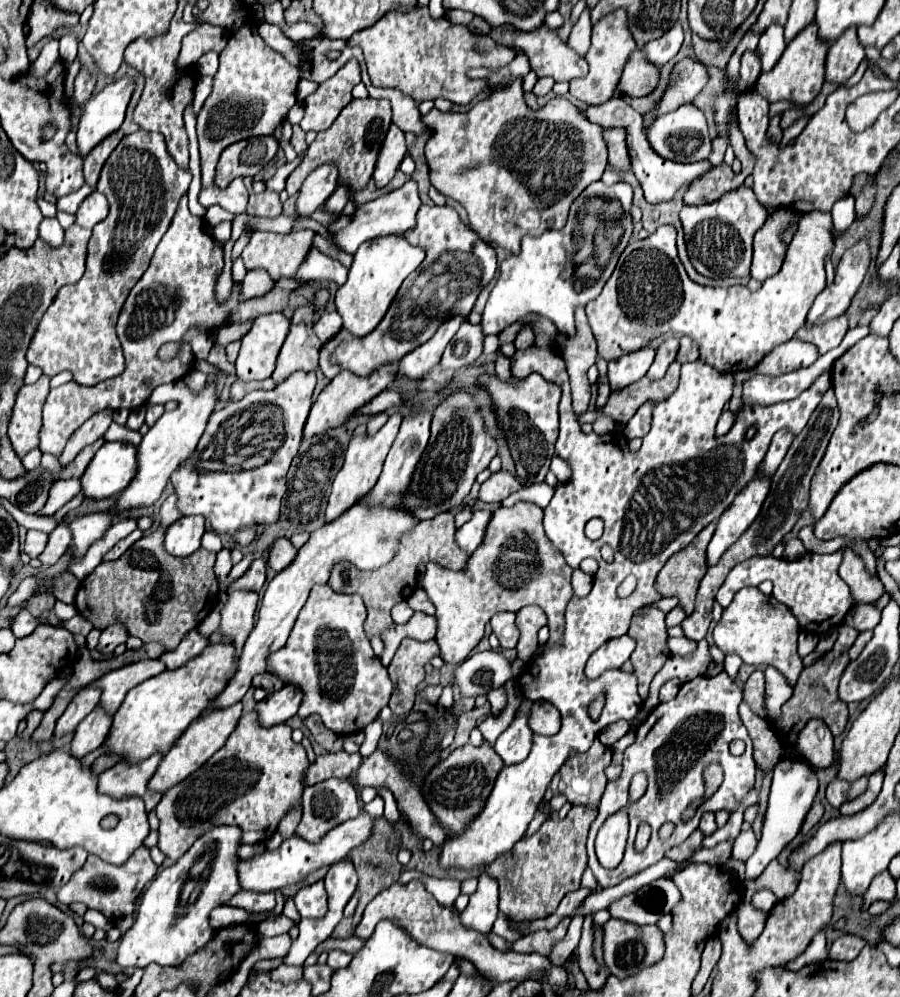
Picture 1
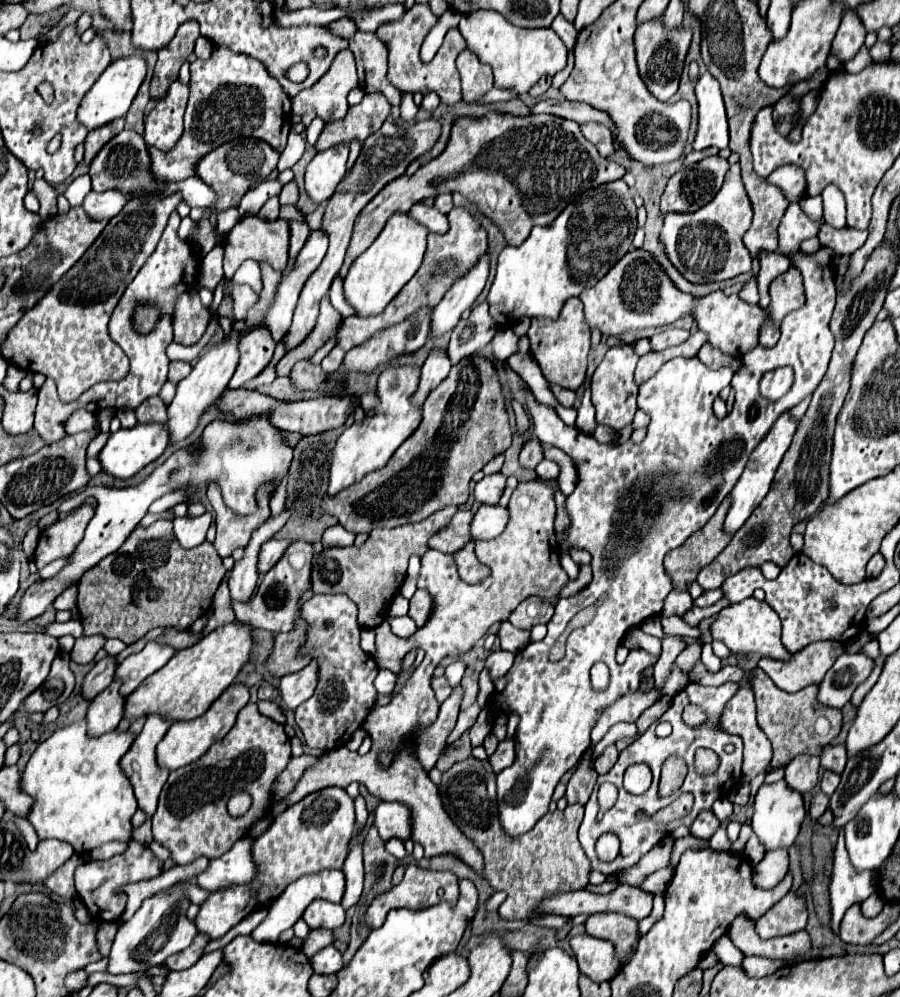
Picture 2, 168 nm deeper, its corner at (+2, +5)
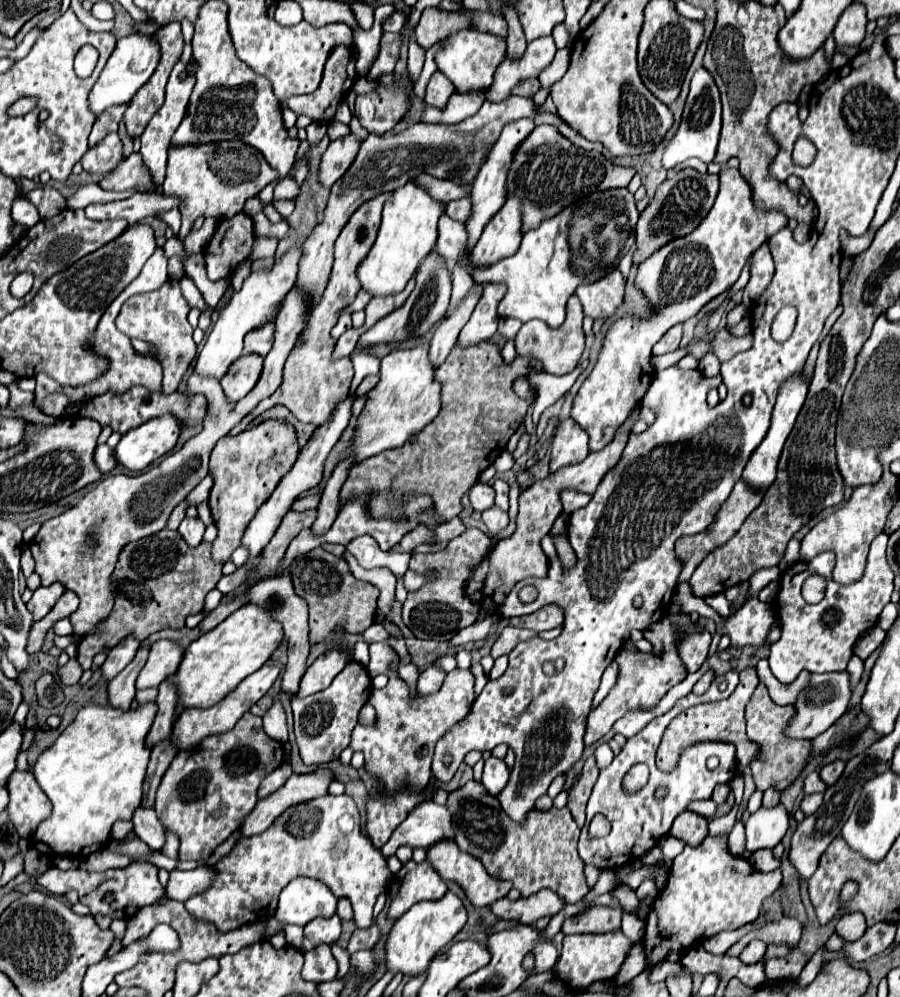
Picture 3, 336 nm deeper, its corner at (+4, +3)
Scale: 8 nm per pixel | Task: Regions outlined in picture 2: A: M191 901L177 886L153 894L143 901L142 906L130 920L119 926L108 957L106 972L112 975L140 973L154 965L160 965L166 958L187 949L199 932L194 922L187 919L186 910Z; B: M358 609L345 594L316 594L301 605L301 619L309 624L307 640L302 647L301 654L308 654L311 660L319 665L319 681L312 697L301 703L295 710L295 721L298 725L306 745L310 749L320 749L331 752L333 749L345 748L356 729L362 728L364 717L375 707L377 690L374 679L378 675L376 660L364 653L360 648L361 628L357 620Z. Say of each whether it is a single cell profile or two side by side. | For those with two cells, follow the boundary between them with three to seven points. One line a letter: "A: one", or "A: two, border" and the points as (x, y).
A: one
B: one

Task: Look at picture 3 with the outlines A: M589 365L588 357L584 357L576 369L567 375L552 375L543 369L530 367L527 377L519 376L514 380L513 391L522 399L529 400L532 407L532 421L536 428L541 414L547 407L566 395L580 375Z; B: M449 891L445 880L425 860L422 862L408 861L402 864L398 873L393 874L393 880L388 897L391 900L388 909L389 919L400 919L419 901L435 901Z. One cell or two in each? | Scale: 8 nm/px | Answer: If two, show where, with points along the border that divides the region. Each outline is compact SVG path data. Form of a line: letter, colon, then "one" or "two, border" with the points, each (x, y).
A: two, border (527, 377), (537, 394), (532, 406)
B: one

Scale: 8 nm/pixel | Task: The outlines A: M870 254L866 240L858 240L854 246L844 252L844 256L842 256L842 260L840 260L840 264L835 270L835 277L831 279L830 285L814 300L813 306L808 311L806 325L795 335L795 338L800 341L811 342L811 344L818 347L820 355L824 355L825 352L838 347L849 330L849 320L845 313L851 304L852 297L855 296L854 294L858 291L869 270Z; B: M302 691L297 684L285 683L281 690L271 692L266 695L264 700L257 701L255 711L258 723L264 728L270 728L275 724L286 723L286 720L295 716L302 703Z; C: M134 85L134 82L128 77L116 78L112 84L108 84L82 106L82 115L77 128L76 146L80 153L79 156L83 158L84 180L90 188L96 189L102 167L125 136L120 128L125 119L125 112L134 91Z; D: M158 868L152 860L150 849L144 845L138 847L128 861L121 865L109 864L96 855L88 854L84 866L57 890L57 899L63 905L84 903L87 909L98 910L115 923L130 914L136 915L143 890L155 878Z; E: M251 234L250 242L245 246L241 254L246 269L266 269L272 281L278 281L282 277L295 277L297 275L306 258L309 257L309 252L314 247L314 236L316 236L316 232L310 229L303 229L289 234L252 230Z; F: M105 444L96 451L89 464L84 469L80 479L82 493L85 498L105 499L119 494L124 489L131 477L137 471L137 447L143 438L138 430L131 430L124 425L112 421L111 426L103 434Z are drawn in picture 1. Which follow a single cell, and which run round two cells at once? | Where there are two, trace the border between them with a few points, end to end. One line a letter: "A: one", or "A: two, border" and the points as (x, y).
A: two, border (844, 315), (834, 317), (811, 327), (808, 327), (806, 324)
B: one
C: two, border (119, 129), (116, 129), (100, 141), (83, 159)
D: one
E: one
F: two, border (105, 441), (124, 441), (136, 447)

